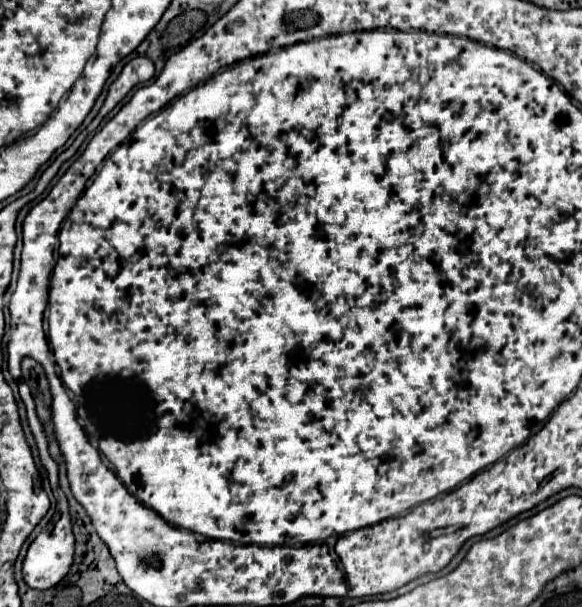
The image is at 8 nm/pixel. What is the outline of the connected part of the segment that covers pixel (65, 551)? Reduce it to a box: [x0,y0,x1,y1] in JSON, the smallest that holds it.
[23,501,75,589]

